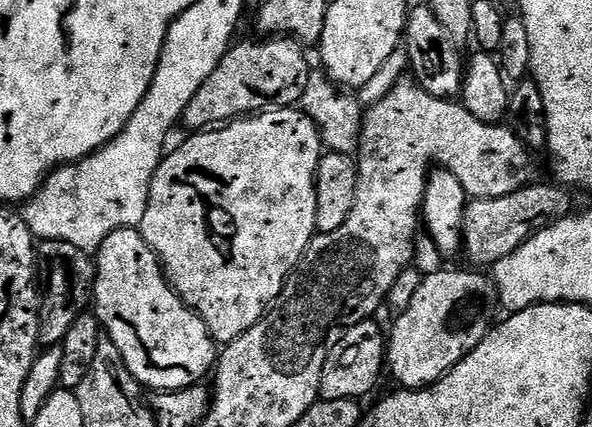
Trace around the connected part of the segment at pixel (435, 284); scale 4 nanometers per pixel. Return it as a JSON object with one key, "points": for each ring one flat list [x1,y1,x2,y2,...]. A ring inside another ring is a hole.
{"points":[[440,270,437,274,428,274,425,277,424,282,418,288,417,294,414,295,414,300,410,300,410,304,406,308,406,312,402,312,395,319,396,323,392,326,392,334,390,330,390,337,386,342,386,366,390,371,392,370,392,374,394,377,400,381,399,385,406,390,422,390,426,386,433,386,437,380,444,377,445,374,449,374,449,372,457,366,462,359,464,359,469,352,471,352,474,348,478,348,478,344,482,339,484,339,488,335,488,331,492,329,494,325,494,317,492,318,492,313,495,310,498,310,498,295,496,293,496,288,491,277,488,278,487,273,484,272,476,272,480,274,471,274,468,270]]}

